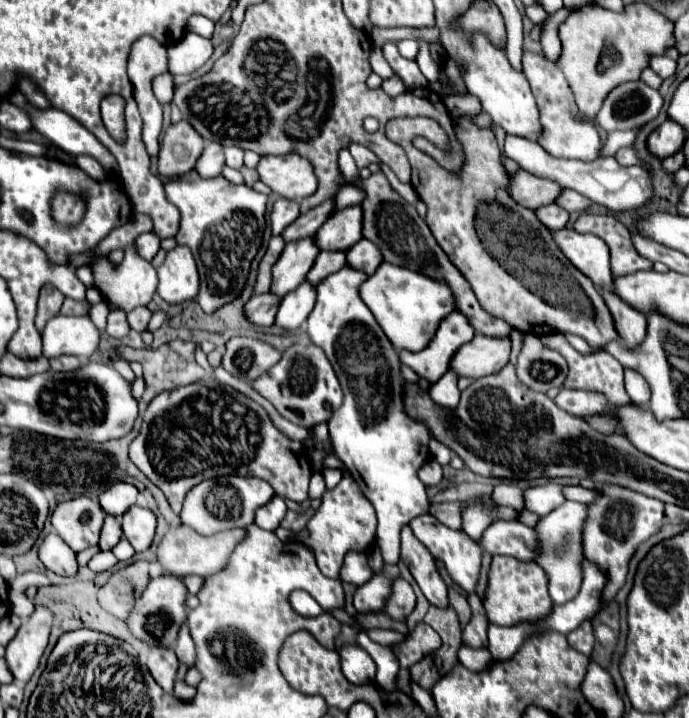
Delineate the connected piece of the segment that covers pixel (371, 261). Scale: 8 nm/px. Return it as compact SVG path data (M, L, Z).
M361 239L359 243L355 243L353 247L349 247L345 251L345 255L347 255L347 265L349 267L359 269L367 275L373 275L377 271L379 263L383 261L379 249L369 239Z

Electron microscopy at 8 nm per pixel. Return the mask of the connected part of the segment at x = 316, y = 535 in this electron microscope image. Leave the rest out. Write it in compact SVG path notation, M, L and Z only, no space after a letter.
M345 473L341 483L323 495L321 507L315 511L315 515L307 523L307 529L311 535L301 541L313 549L319 569L327 577L339 577L343 557L349 549L365 551L367 547L373 545L375 529L377 529L377 515L371 503L367 501L367 497L361 493L359 485L353 481L353 477Z

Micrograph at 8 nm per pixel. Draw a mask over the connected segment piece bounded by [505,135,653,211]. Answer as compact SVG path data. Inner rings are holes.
M507 135L505 139L505 155L511 157L513 161L517 161L521 165L521 169L547 177L555 183L559 183L561 187L569 187L573 191L579 191L581 195L587 195L591 201L613 209L613 211L631 211L641 207L647 199L651 199L651 179L649 173L635 165L635 167L623 167L619 163L615 163L615 157L607 157L607 159L595 159L595 161L571 161L571 159L557 159L553 155L547 155L547 151L543 151L543 147L539 147L539 143L535 141L527 141L523 137L513 137Z

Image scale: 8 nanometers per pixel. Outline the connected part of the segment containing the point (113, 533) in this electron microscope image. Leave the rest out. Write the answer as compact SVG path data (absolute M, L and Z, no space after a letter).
M107 515L107 517L105 517L105 523L103 523L103 529L101 529L101 537L99 537L99 549L101 549L101 551L113 549L113 547L119 543L121 535L123 535L123 533L121 533L121 523L119 523L119 519Z

